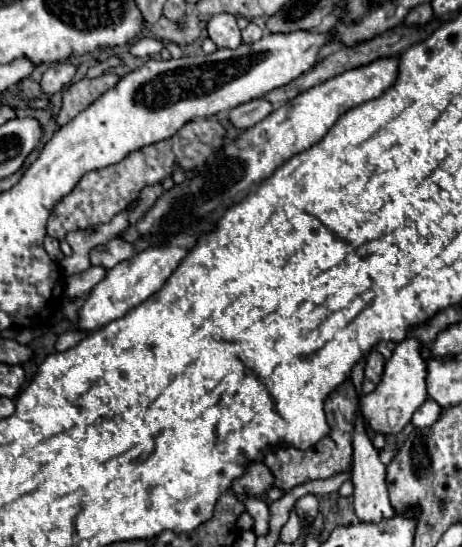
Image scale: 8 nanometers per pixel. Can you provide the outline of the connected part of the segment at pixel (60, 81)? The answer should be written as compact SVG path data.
M55 63L43 73L43 77L41 77L41 91L45 95L55 95L65 85L71 83L73 75L75 75L75 67L73 65L69 65L69 63Z

